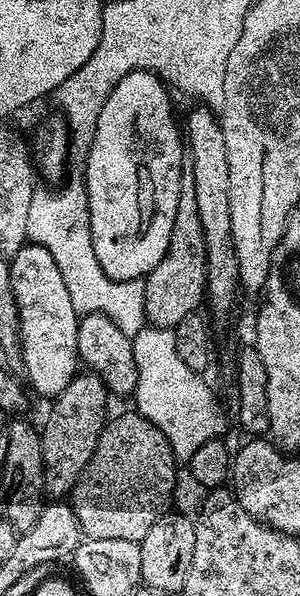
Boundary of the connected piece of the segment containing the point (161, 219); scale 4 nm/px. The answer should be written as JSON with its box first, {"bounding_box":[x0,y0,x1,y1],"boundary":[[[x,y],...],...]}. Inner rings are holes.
{"bounding_box":[84,71,184,281],"boundary":[[[151,71],[128,73],[104,101],[84,156],[92,249],[96,249],[100,269],[104,269],[106,276],[116,281],[142,279],[149,275],[153,267],[160,265],[172,237],[172,221],[176,221],[176,205],[180,201],[184,139],[180,134],[179,120],[177,123],[173,119],[169,93],[167,84]]]}

